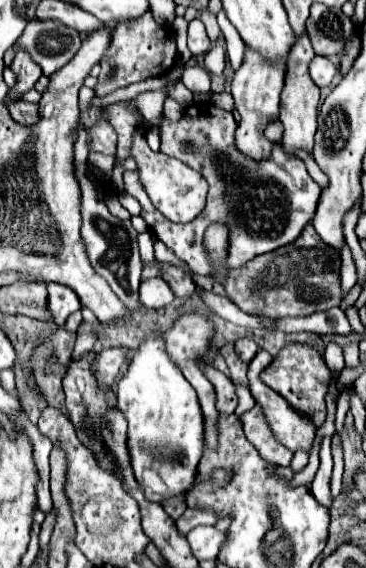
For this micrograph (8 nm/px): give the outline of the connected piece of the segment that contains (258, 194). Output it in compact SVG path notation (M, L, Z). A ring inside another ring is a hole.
M193 103L183 111L183 117L177 123L167 119L161 121L161 153L181 159L191 169L199 171L207 183L207 205L193 221L185 225L175 225L165 219L151 203L135 177L135 171L125 171L125 191L133 195L143 211L141 217L147 221L149 229L163 241L187 267L191 273L209 275L211 265L207 261L203 249L203 231L207 225L215 221L223 221L231 233L229 257L227 265L231 269L245 265L257 255L275 251L299 237L303 227L313 219L317 201L321 195L319 185L309 177L305 163L301 159L291 161L291 157L283 157L283 149L275 145L275 153L271 153L271 161L263 161L263 165L255 165L255 161L247 161L239 149L235 149L235 119L231 111L219 109L213 103ZM187 143L187 147L183 147Z

